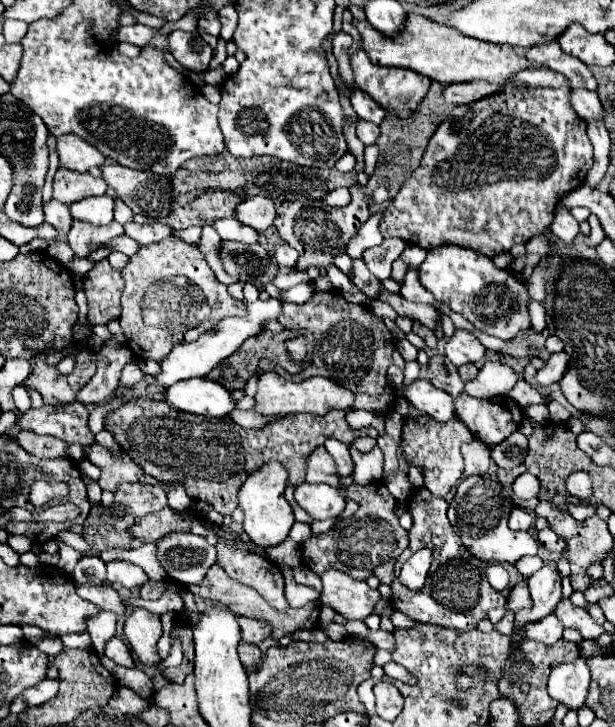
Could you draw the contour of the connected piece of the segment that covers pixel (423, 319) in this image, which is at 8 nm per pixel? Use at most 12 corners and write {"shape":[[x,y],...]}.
{"shape":[[382,292],[398,314],[408,316],[430,330],[438,326],[434,306],[404,300],[400,294]]}

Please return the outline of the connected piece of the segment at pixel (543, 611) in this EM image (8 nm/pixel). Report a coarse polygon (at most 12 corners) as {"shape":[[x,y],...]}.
{"shape":[[548,562],[528,578],[534,608],[514,626],[544,618],[562,600],[562,576]]}

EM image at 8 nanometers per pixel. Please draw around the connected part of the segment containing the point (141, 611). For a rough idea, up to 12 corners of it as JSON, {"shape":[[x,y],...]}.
{"shape":[[134,608],[124,636],[142,664],[160,662],[162,636],[158,614]]}

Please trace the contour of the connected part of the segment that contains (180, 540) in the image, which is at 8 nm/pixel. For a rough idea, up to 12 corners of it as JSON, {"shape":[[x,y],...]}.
{"shape":[[172,532],[154,544],[166,574],[200,584],[216,562],[204,536]]}

